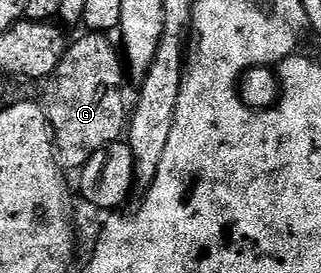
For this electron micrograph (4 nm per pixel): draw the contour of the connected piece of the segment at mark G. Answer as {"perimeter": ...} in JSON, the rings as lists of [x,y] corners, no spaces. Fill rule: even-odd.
{"perimeter":[[[86,32],[83,38],[69,43],[56,72],[46,86],[44,109],[50,128],[54,131],[54,145],[63,171],[81,171],[96,152],[119,141],[128,129],[128,102],[122,95],[124,58],[119,47],[109,42],[102,32]]]}

